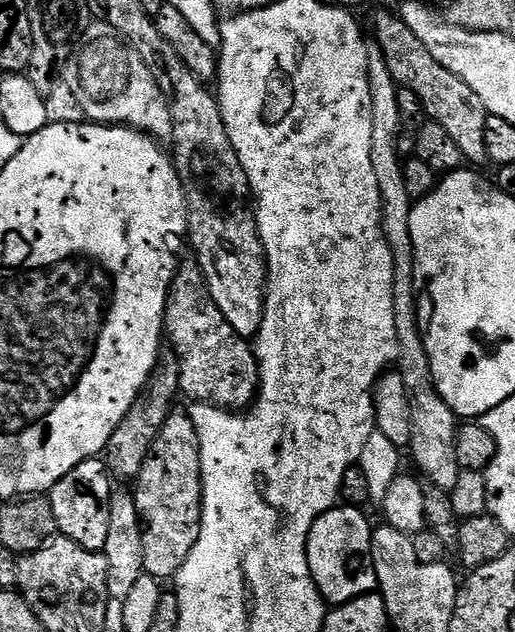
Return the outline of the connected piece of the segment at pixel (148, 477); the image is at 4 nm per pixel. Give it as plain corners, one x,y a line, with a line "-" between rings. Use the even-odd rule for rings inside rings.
173,409
170,417
166,417
166,425
162,425
152,446
152,452
148,454
148,459
142,465
138,476
139,483
140,488
135,488
134,494
142,529
144,574
153,575
161,581
175,580
178,569
182,569
182,565
186,565
186,557
190,557
190,549
194,549
194,545
198,541
198,533
202,525
204,487
200,483
198,429
194,429
194,421
188,416
187,410

